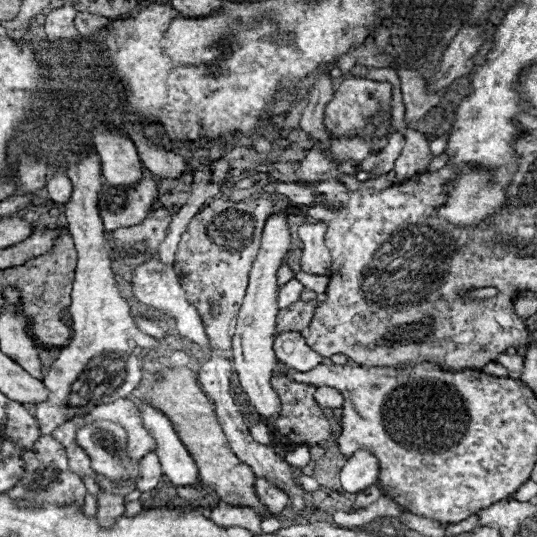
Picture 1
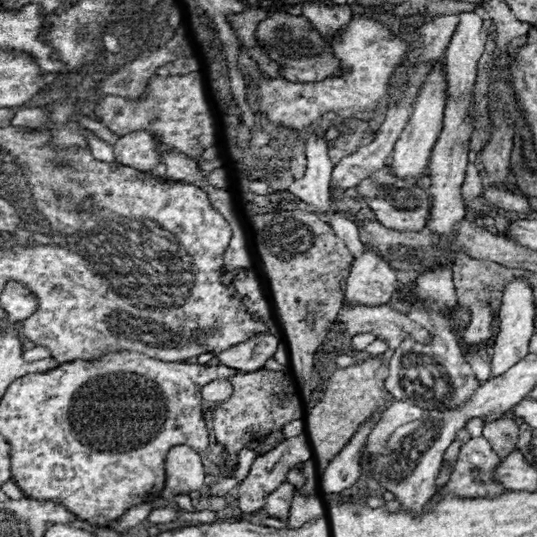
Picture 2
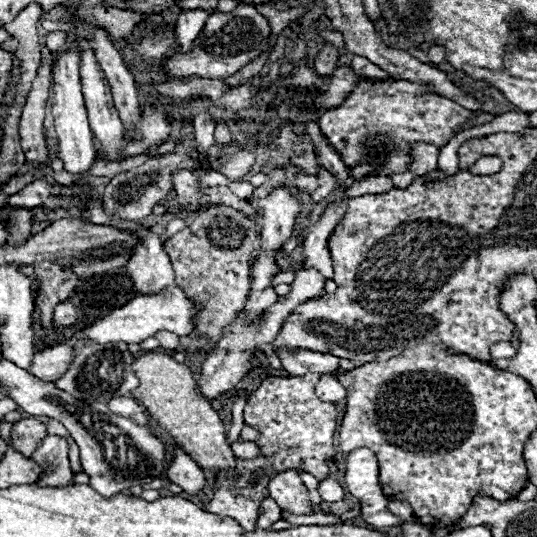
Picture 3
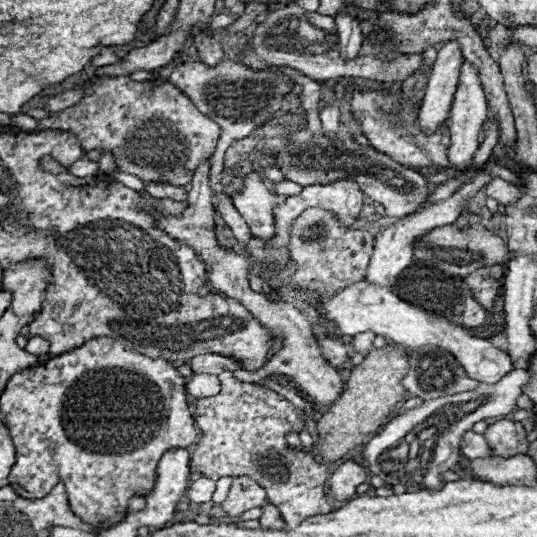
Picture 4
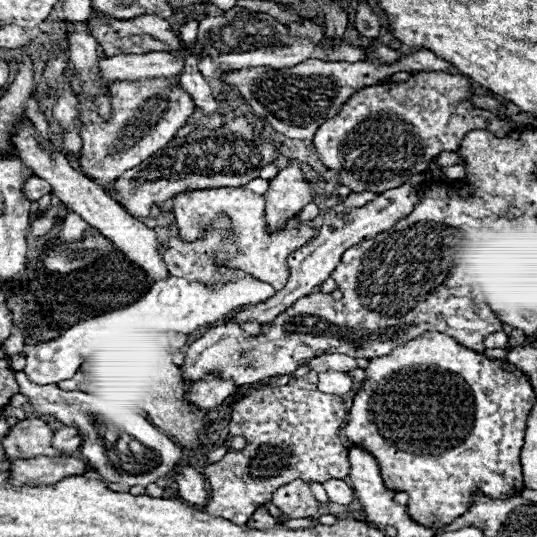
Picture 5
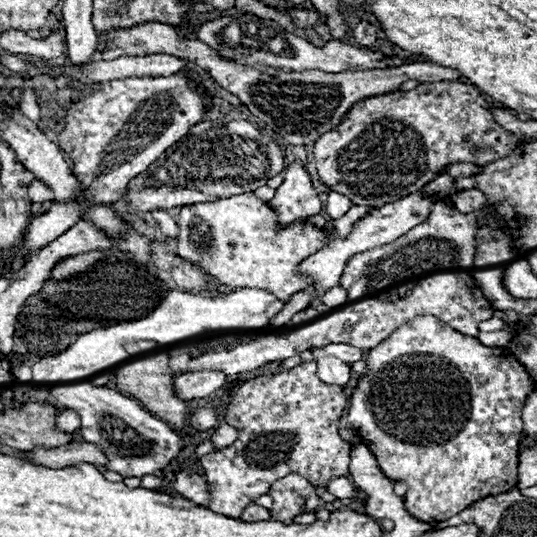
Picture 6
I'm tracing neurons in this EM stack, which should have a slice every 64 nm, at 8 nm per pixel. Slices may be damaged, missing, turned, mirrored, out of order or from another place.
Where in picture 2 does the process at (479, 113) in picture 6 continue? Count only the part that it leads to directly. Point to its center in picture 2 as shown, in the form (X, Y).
(187, 112)

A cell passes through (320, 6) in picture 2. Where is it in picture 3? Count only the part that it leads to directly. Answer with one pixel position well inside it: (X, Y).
(190, 23)

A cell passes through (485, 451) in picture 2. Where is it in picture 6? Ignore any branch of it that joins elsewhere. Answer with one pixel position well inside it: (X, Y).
(69, 423)

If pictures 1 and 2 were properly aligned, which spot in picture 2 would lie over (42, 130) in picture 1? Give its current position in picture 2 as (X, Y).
(489, 132)

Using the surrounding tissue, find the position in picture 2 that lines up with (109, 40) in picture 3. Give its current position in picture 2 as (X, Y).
(419, 43)

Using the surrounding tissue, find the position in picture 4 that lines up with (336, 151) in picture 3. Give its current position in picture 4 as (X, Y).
(200, 151)

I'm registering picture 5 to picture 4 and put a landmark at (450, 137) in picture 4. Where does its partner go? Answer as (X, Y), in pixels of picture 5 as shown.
(86, 137)

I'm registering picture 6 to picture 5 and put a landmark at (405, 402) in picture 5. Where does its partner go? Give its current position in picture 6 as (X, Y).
(402, 393)

